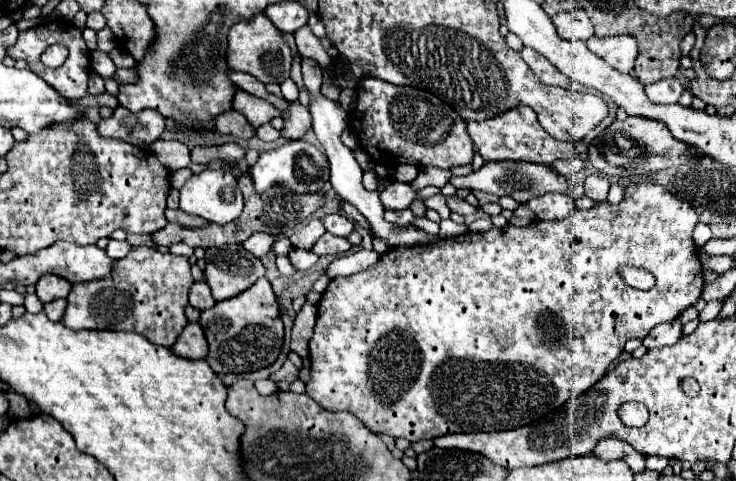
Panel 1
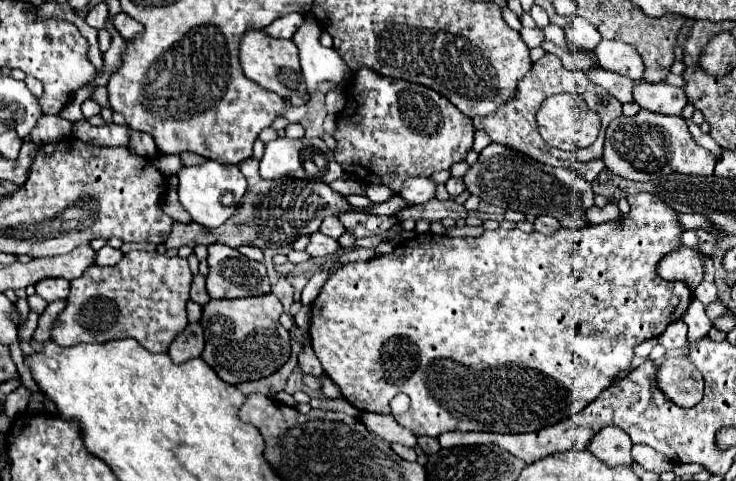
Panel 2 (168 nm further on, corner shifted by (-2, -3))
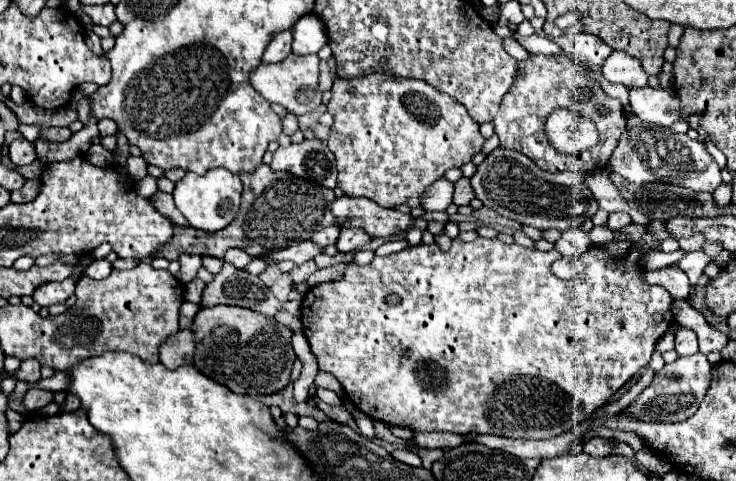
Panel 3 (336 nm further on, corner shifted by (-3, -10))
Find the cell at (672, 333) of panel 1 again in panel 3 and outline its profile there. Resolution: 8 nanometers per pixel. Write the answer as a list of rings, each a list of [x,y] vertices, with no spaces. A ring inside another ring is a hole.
[[[678,326],[678,330],[676,330],[676,346],[674,346],[674,350],[678,352],[678,356],[696,354],[696,350],[698,350],[696,334],[694,334],[690,328]]]

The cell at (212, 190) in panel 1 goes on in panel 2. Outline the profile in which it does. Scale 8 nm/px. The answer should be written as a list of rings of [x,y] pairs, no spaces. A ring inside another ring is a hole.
[[[205,161],[203,165],[183,167],[179,173],[179,201],[191,219],[203,227],[223,225],[239,205],[243,193],[247,191],[247,181],[237,165],[221,165],[215,161]]]

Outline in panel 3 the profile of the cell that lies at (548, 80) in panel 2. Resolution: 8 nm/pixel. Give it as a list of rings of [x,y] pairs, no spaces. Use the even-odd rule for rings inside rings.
[[[532,54],[528,60],[518,62],[518,78],[516,78],[512,90],[502,98],[500,110],[498,110],[496,118],[492,120],[494,130],[496,130],[498,138],[500,138],[500,146],[526,154],[530,160],[534,160],[540,168],[544,168],[548,172],[578,170],[578,172],[586,174],[586,172],[598,168],[598,162],[596,162],[596,158],[592,156],[590,150],[582,152],[582,158],[580,156],[566,158],[562,154],[552,152],[552,146],[548,146],[548,140],[546,140],[546,134],[544,134],[544,118],[554,108],[568,108],[574,114],[590,118],[598,126],[600,148],[602,148],[602,168],[606,168],[606,164],[608,164],[608,160],[612,156],[612,150],[616,148],[618,138],[626,128],[626,116],[624,116],[624,110],[622,110],[622,104],[616,98],[606,96],[598,84],[588,80],[586,74],[582,72],[582,68],[578,64],[574,64],[566,54],[564,56],[542,56],[542,54],[534,56]],[[576,88],[592,90],[594,98],[588,100],[588,102],[576,102],[574,100],[574,90]],[[600,104],[610,108],[610,114],[606,118],[598,116],[596,110],[594,110]]]

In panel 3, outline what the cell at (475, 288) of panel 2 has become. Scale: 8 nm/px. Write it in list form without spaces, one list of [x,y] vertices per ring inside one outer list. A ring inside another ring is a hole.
[[[476,238],[474,242],[452,240],[450,250],[440,250],[438,244],[408,246],[390,256],[376,256],[368,266],[350,264],[342,280],[326,282],[310,288],[302,300],[302,324],[308,344],[318,358],[318,368],[336,376],[348,394],[350,402],[372,420],[388,426],[410,428],[412,432],[454,432],[454,434],[494,434],[506,438],[554,438],[576,424],[584,422],[592,412],[602,408],[612,394],[624,386],[642,366],[648,366],[656,342],[674,326],[672,296],[662,286],[652,286],[644,280],[642,258],[644,252],[630,240],[612,240],[608,244],[592,246],[578,258],[570,258],[574,266],[572,280],[560,280],[550,272],[552,262],[564,258],[560,252],[540,252],[520,244],[504,244],[498,238]],[[388,296],[400,296],[398,304],[388,304]]]

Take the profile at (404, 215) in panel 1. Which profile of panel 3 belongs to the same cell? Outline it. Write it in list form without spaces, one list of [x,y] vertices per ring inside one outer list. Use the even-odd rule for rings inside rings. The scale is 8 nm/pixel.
[[[342,228],[340,238],[336,242],[336,248],[340,252],[352,252],[362,250],[368,242],[372,242],[372,236],[362,228]]]

